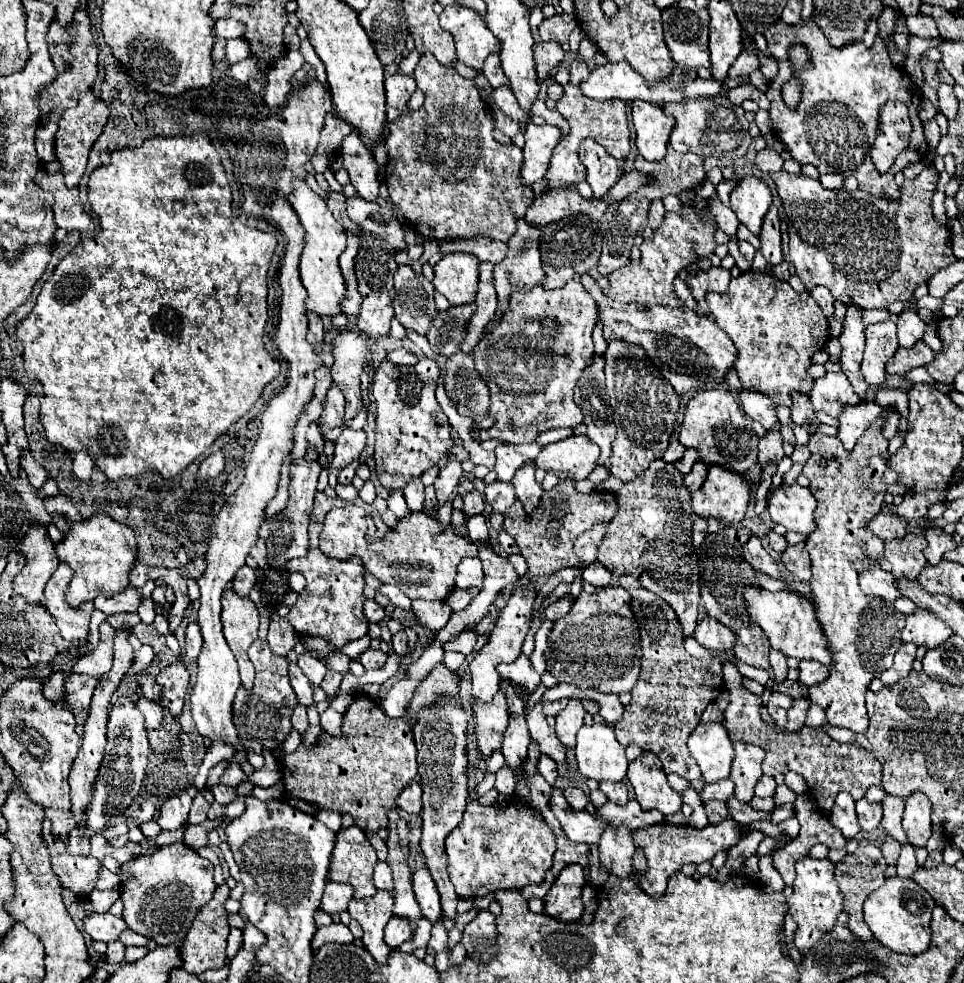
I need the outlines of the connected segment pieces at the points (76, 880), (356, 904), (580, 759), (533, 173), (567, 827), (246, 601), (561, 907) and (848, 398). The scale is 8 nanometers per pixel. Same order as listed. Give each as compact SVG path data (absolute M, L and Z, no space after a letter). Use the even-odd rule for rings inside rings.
M47 818L42 824L42 837L49 849L53 871L59 877L61 885L71 889L77 897L87 897L93 891L101 863L91 855L87 857L69 855L65 851L63 839L57 839L51 833L51 822Z
M377 891L369 899L352 899L347 908L351 918L363 927L363 947L381 963L385 963L391 953L383 941L383 929L393 915L394 897L389 891Z
M605 723L583 725L575 747L579 773L595 781L623 781L627 775L625 747L615 739L613 727Z
M531 123L527 127L527 141L523 147L523 169L521 169L521 179L527 185L545 177L549 169L549 159L559 139L561 139L561 129L555 125Z
M559 787L551 789L551 811L559 819L565 835L575 843L589 843L597 845L601 831L605 829L605 823L597 821L591 813L577 813L569 807L567 799L563 797L563 791Z
M227 589L223 593L221 603L223 603L221 621L223 621L225 639L239 661L239 673L241 673L243 687L251 689L253 679L255 679L255 667L247 655L247 649L257 639L259 609L249 597L237 595L233 589Z
M571 863L563 867L555 877L553 887L545 895L545 913L561 921L577 921L583 915L583 885L585 877L581 865Z
M827 373L825 377L815 379L809 397L815 411L823 411L831 417L837 417L841 407L861 401L843 373Z

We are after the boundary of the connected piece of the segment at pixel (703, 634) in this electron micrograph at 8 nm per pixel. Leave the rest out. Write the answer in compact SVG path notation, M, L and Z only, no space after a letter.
M703 617L699 623L697 623L697 629L695 629L695 639L699 645L703 645L705 649L711 649L711 651L723 651L729 661L735 659L735 653L733 653L733 643L735 643L735 635L729 627L725 627L721 621L713 619L713 617Z

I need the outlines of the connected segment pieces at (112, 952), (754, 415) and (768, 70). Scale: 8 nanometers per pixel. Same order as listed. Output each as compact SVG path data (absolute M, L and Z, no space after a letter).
M111 941L111 943L107 945L105 957L107 957L109 963L119 963L119 961L123 961L123 957L125 957L125 947L123 947L119 941Z
M741 387L741 391L737 395L739 395L739 401L741 401L743 411L751 419L759 421L767 431L777 425L775 405L773 405L773 401L767 395L763 395L761 391L751 391L747 387Z
M755 49L757 51L757 55L759 55L759 63L761 63L761 73L765 75L765 79L773 79L773 75L777 73L777 63L775 63L775 59L773 57L769 57L769 55L765 55L763 51L759 51L759 49Z

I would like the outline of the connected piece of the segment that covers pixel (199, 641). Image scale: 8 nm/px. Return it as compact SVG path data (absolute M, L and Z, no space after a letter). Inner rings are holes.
M189 623L187 631L185 631L185 655L183 655L185 665L191 665L191 663L197 661L201 645L203 645L203 637L199 633L199 625L197 623Z

